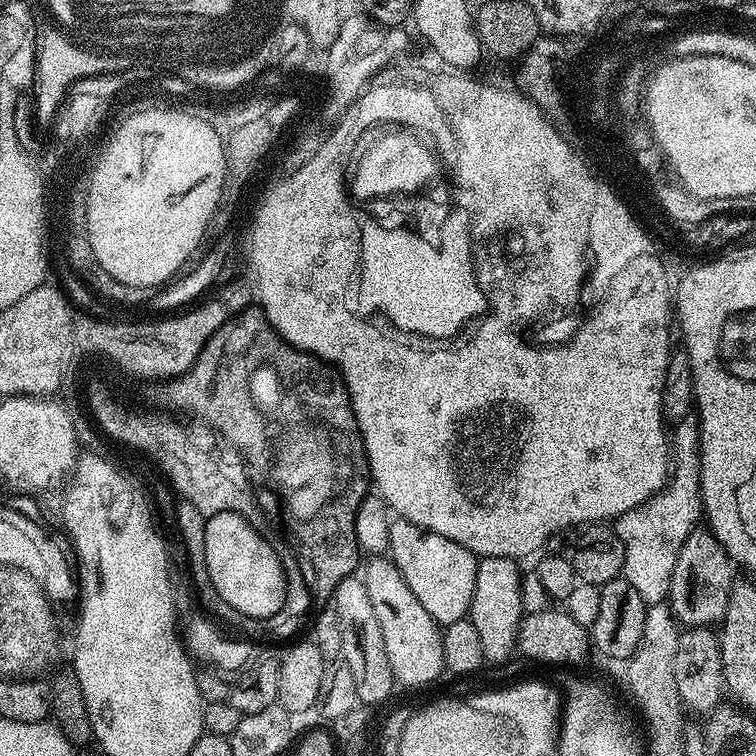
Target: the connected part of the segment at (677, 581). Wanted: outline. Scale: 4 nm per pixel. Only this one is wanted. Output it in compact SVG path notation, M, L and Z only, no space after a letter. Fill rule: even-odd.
M698 526L688 535L686 542L682 542L678 562L674 562L674 574L670 578L667 603L684 628L712 628L723 621L734 583L732 571L732 559L726 554L722 542L718 542L707 527Z

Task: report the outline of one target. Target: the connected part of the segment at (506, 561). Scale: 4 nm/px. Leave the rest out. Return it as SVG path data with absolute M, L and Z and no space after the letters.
M483 557L479 561L470 618L482 636L482 654L487 661L504 660L514 652L514 638L520 635L520 621L526 613L522 606L520 578L522 568L510 557Z

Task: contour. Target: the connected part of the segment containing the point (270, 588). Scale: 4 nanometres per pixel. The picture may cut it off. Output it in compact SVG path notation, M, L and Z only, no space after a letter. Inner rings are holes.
M236 512L214 514L207 517L205 522L205 546L202 558L209 565L212 578L217 588L223 592L225 599L234 601L237 608L252 615L267 615L280 607L281 597L287 592L287 581L280 565L280 554L275 547L267 544L261 534Z

